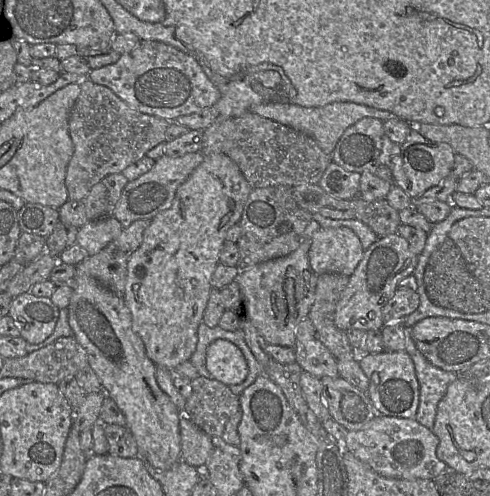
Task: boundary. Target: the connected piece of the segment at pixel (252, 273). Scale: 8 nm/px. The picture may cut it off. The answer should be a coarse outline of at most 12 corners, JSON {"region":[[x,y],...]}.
{"region":[[312,220],[294,252],[237,276],[248,319],[268,344],[293,348],[318,278]]}

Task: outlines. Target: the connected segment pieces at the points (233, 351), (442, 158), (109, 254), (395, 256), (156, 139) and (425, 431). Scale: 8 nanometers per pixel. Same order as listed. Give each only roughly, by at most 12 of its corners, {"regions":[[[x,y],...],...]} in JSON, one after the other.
{"regions":[[[215,340],[206,351],[211,378],[242,383],[248,365],[241,350]],[[413,126],[393,159],[412,200],[450,175],[455,152]],[[137,220],[76,265],[119,297],[149,220]],[[397,233],[378,238],[335,308],[336,326],[381,331],[383,308],[418,256]],[[87,77],[65,178],[83,201],[165,143],[168,120]],[[378,416],[344,446],[386,478],[447,470],[415,419]]]}

